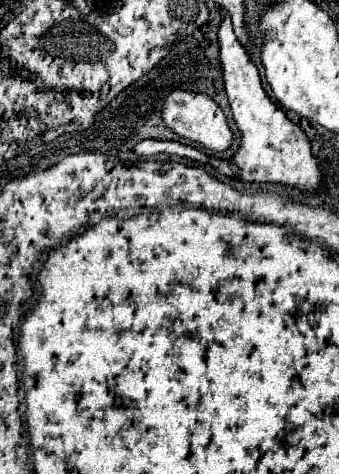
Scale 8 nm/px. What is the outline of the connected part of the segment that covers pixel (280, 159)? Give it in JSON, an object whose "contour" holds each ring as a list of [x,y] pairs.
{"contour":[[[224,18],[218,30],[220,38],[220,62],[224,70],[224,86],[234,112],[234,120],[242,130],[242,144],[234,156],[234,168],[230,162],[206,156],[198,148],[180,144],[180,142],[162,142],[162,140],[142,140],[134,148],[138,156],[156,156],[156,154],[176,154],[188,160],[196,160],[200,164],[210,164],[214,170],[228,178],[238,178],[244,184],[284,184],[290,188],[298,188],[302,194],[318,194],[322,190],[322,170],[318,166],[318,158],[312,154],[312,148],[306,146],[306,132],[290,122],[286,114],[268,98],[262,88],[258,68],[248,58],[244,46],[234,36],[230,18]]]}

